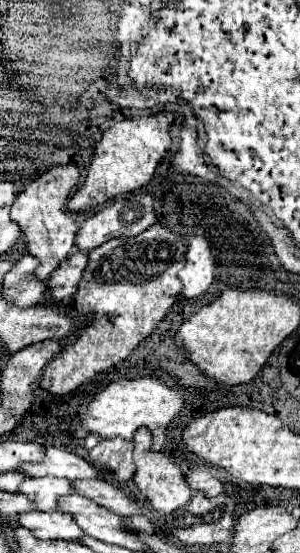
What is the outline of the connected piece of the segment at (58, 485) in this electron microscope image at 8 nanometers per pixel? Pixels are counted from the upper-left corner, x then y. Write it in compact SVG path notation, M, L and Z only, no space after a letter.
M39 477L39 479L25 479L17 493L27 495L33 503L35 509L39 511L55 511L57 509L57 497L67 495L73 491L71 481L67 479L57 479L57 477Z

